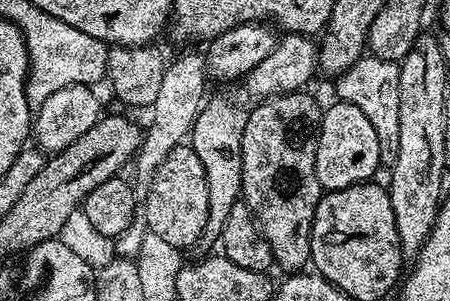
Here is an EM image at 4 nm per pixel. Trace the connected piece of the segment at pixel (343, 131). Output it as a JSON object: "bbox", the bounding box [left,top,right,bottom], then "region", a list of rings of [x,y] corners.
{"bbox":[316,100,381,191],"region":[[[334,100],[330,107],[327,105],[322,112],[316,148],[316,180],[320,180],[323,191],[343,190],[371,181],[381,166],[380,140],[376,140],[376,128],[372,128],[368,116],[356,104]]]}

